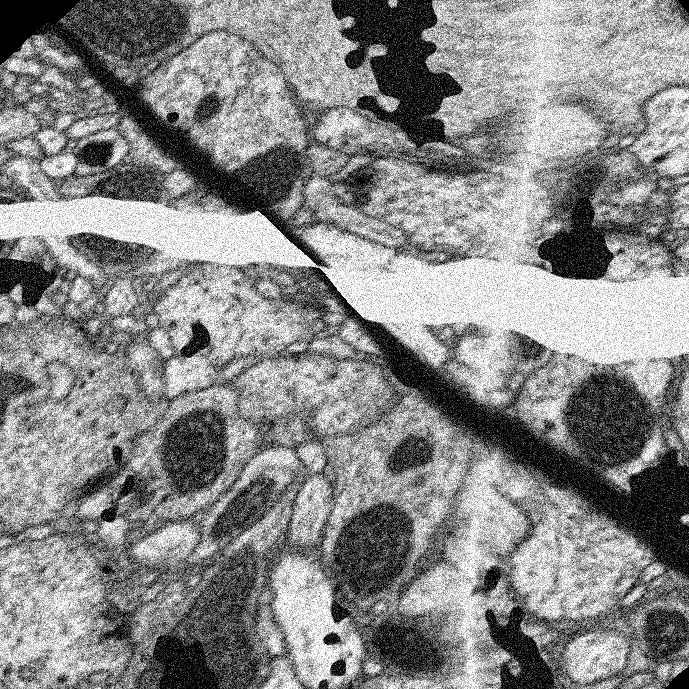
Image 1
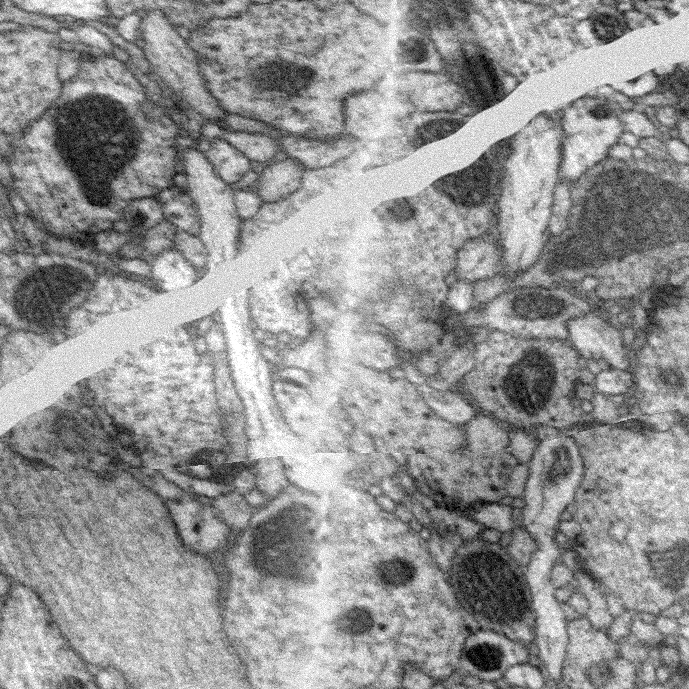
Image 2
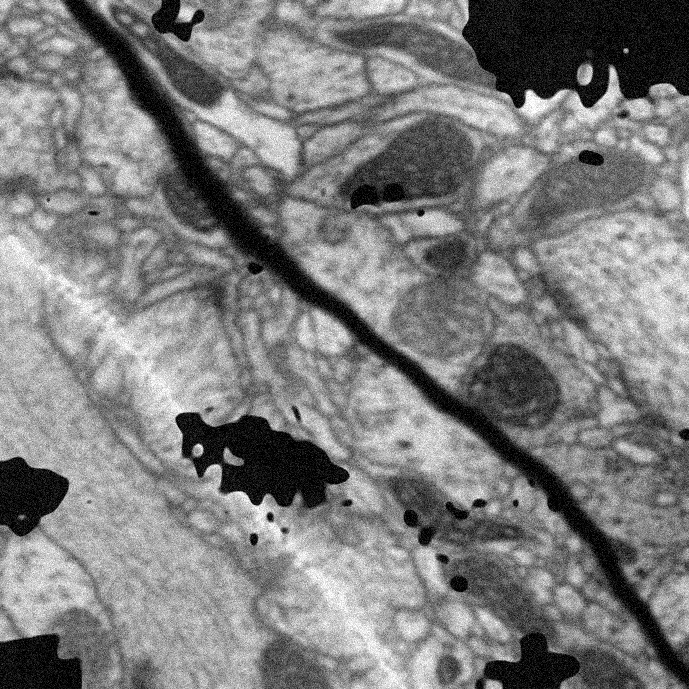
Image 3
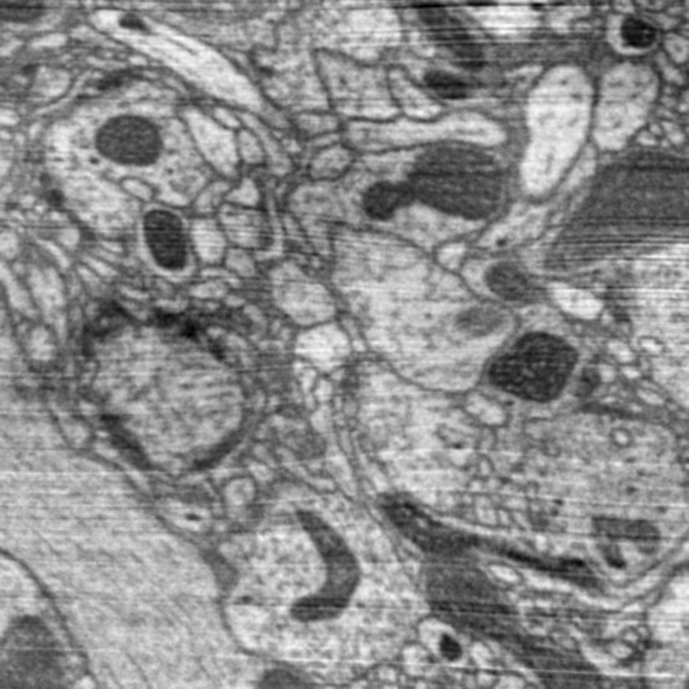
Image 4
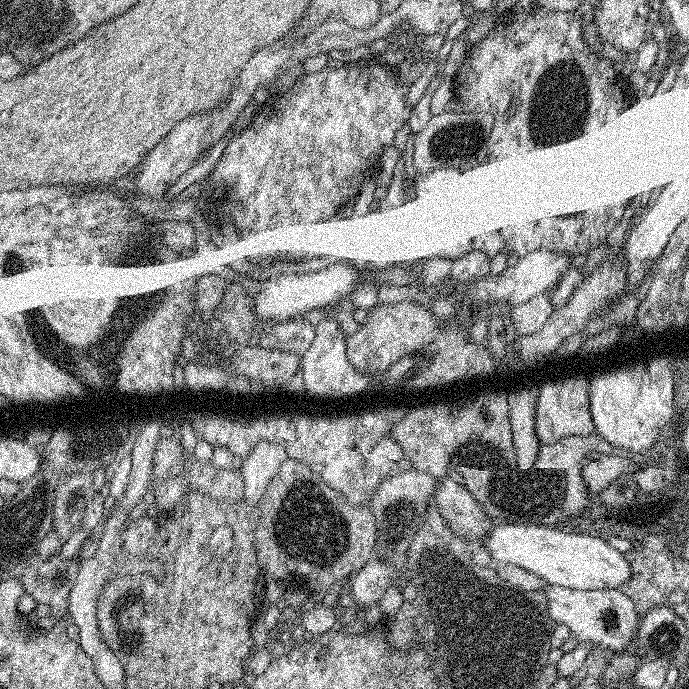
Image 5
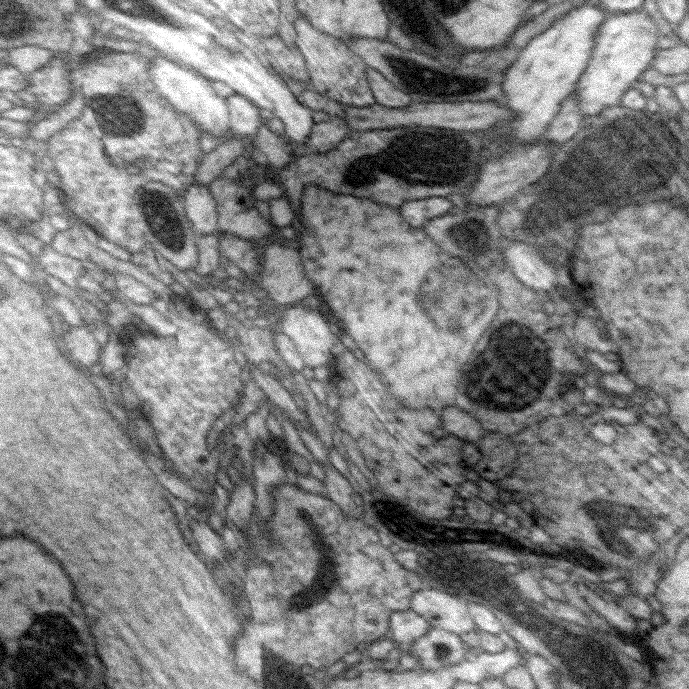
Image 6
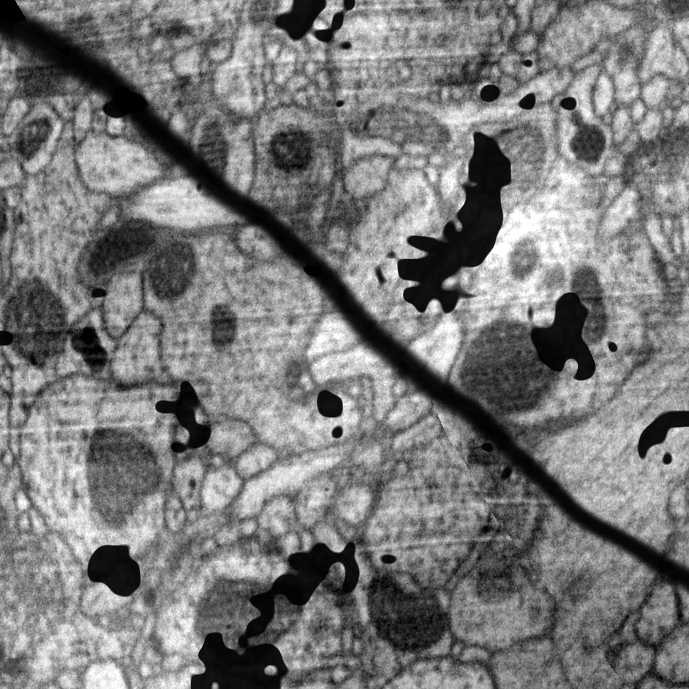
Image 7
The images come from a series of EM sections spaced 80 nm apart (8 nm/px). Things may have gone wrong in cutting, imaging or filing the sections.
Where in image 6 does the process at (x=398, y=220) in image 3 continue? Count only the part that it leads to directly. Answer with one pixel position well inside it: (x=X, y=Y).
(x=417, y=211)

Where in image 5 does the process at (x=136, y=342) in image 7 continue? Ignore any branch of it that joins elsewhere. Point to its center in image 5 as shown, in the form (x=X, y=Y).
(x=564, y=402)

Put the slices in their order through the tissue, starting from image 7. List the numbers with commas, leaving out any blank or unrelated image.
7, 2, 1, 5, 4, 6, 3

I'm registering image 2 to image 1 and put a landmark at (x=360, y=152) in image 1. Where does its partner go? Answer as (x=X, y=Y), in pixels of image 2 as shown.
(x=202, y=496)

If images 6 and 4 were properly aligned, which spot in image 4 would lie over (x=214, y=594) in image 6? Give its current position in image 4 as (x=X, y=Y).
(x=207, y=567)

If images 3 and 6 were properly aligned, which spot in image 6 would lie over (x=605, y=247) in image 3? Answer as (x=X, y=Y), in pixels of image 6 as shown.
(x=630, y=235)

